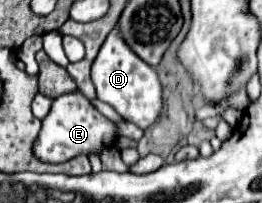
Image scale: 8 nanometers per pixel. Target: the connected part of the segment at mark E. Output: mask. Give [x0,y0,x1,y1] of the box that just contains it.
[33,91,117,163]

